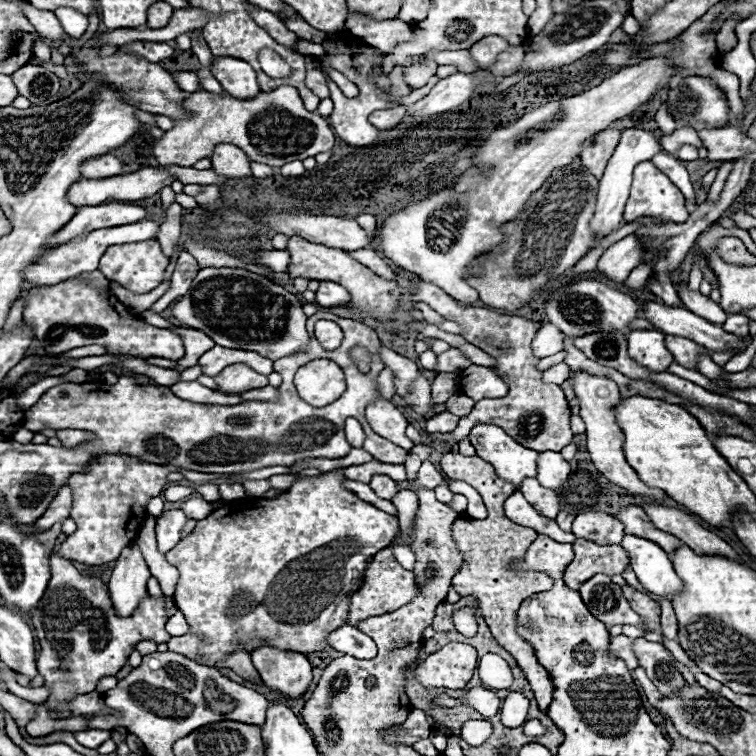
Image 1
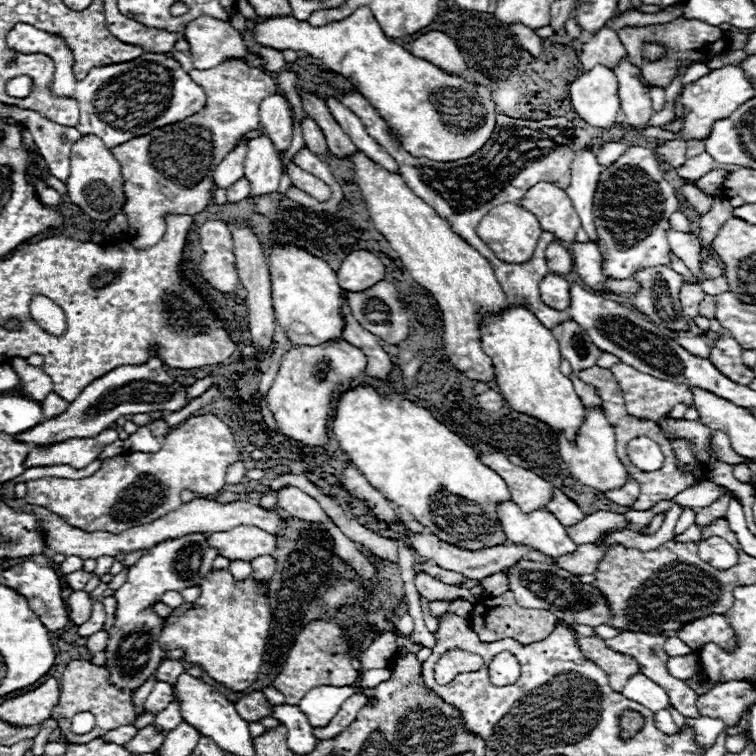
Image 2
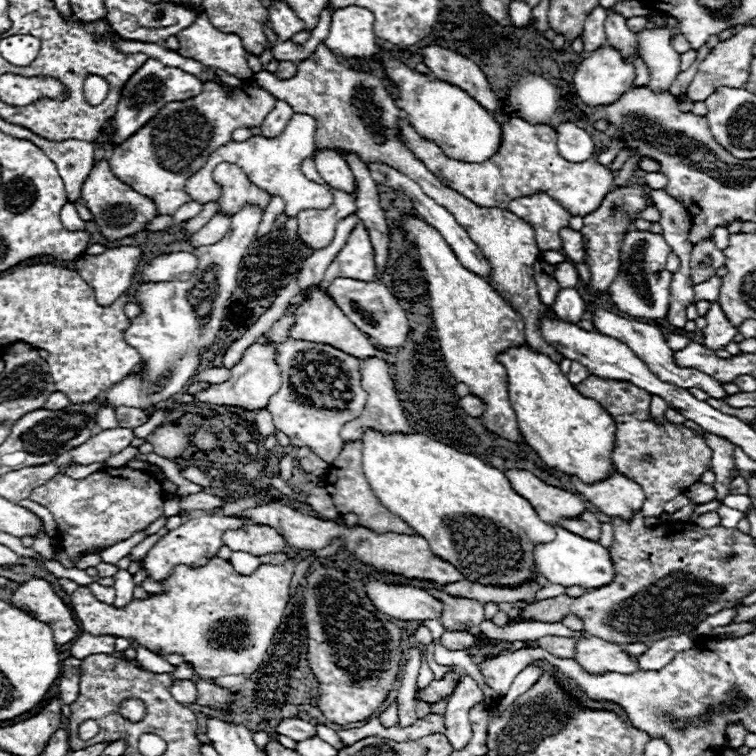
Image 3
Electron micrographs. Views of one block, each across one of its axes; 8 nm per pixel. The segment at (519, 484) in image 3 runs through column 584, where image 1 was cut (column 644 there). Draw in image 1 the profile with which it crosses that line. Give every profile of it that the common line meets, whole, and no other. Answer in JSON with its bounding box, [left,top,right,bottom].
[644,504,740,560]

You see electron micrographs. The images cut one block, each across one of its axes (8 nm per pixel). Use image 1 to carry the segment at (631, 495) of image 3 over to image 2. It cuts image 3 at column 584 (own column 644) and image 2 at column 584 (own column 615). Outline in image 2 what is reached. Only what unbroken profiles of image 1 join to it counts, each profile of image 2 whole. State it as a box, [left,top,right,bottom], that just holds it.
[558,372,626,490]

